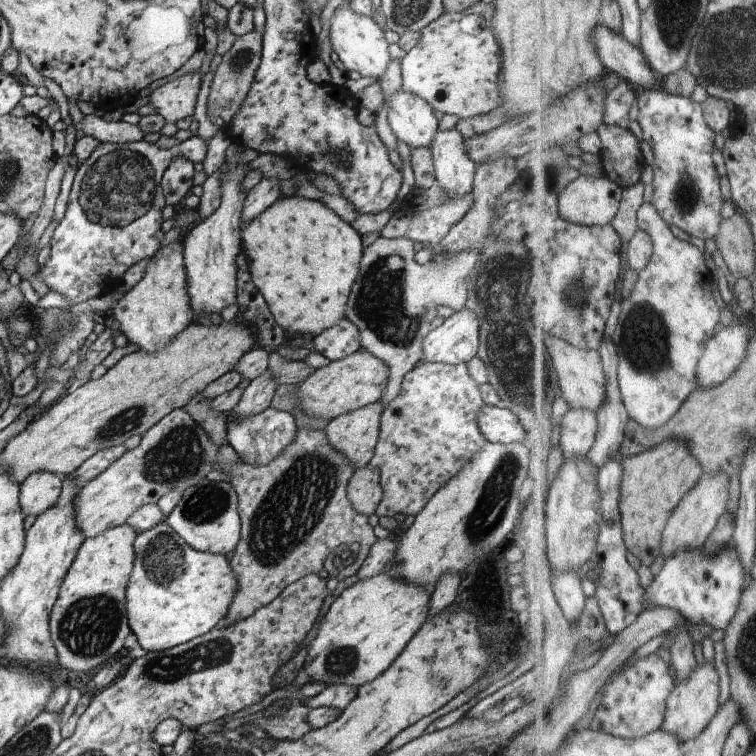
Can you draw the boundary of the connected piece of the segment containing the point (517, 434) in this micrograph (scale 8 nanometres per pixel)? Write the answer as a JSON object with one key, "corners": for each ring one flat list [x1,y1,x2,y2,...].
{"corners":[[485,404,476,416,476,424,487,441,506,444,526,441,524,426,518,416,506,407]]}

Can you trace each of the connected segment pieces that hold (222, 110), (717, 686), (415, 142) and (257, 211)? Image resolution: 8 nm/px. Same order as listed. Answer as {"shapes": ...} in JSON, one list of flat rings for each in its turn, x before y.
{"shapes":[[[254,29,248,34,236,37,227,54,222,55,222,61,218,65,212,80,206,109,206,116,208,116,210,122,220,129,234,118,234,113,239,112,244,99,248,96,252,82,254,82,254,76,256,76,256,70,260,66,262,51,263,36,258,30]],[[704,660,698,664,694,674,690,678,679,679,679,687,676,688,669,700,668,718,664,724,664,730,676,732,684,740,692,740,702,736,708,725,716,718,720,712,720,696,722,696,722,676,715,666,714,660]],[[400,88,391,95,383,96,383,101,388,107,388,124,398,140,404,140,411,149,414,146,430,147,436,130,439,130,439,121,434,116,434,109,424,98]],[[262,178,254,188,248,191,242,216,240,216,241,227,252,222,256,216,260,216,266,208,272,206,282,196,280,183,278,178]]]}

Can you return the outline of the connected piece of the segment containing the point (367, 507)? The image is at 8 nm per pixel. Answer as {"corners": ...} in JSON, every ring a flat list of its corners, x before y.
{"corners":[[368,464,355,469,348,483,348,498,356,512,371,514,380,511,383,500,383,487,380,484,380,472]]}

